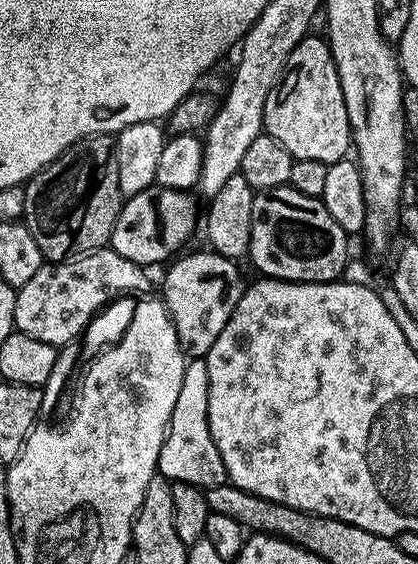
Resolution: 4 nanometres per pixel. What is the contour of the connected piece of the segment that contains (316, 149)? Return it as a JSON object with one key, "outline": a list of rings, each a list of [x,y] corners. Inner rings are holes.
{"outline":[[[310,33],[300,41],[300,45],[296,45],[296,49],[292,49],[285,71],[264,101],[262,126],[265,134],[280,141],[280,145],[284,145],[284,149],[288,149],[288,153],[295,159],[320,161],[329,165],[351,154],[352,136],[348,121],[348,105],[344,105],[344,89],[340,89],[338,70],[330,52],[330,44],[325,38],[317,39],[314,33]]]}

